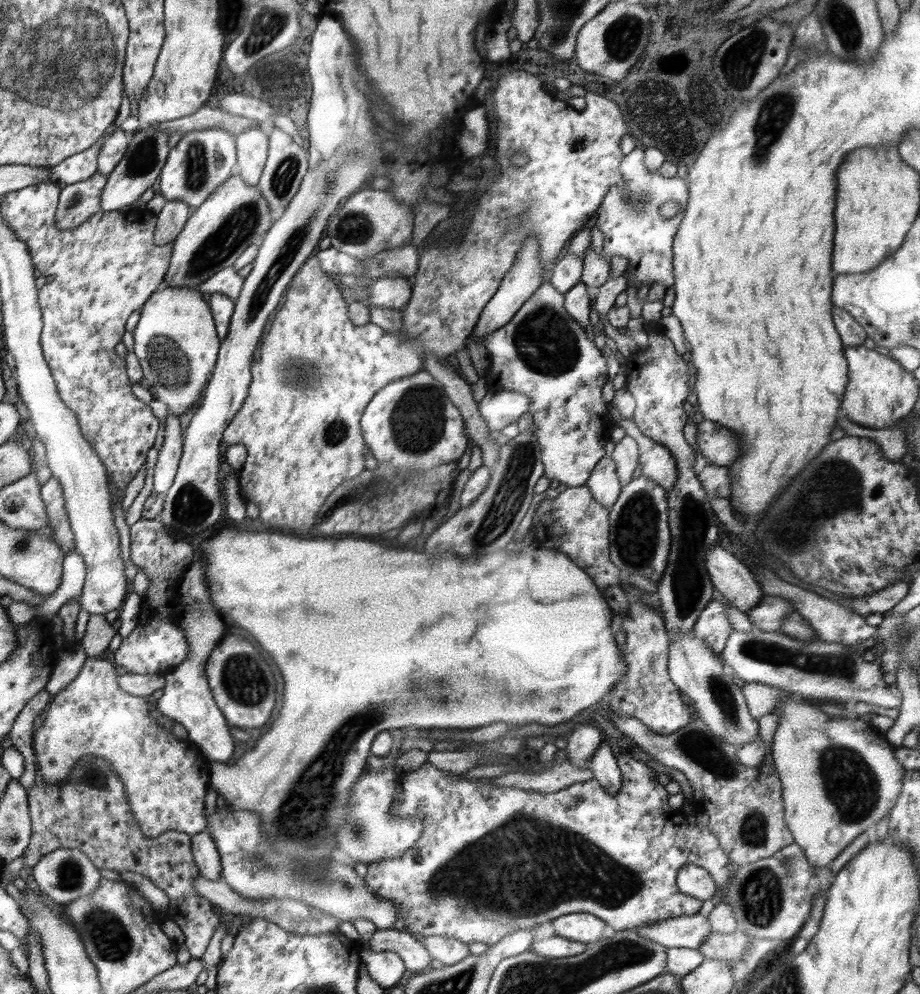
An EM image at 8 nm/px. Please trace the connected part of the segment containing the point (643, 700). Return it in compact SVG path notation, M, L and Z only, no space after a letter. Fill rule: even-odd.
M640 602L633 603L632 608L621 625L626 634L621 653L627 673L613 686L605 706L614 717L638 720L656 734L668 736L691 721L692 705L682 700L682 693L670 678L667 667L670 638L663 618Z

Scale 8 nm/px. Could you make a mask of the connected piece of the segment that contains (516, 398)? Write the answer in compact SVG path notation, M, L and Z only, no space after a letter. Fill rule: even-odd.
M494 391L486 393L478 403L478 412L485 419L491 431L499 430L517 422L522 415L529 413L530 398L521 392Z

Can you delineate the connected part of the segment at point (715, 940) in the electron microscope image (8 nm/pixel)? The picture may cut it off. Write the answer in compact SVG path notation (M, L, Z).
M739 929L730 933L712 933L699 949L705 959L737 965L752 940L754 938L749 938Z

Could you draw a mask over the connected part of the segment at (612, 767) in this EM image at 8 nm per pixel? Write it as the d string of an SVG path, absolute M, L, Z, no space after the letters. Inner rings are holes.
M606 740L600 743L590 759L588 769L606 792L616 795L622 784L622 773L616 763L616 756Z

